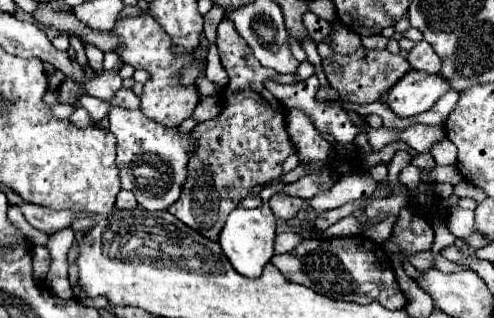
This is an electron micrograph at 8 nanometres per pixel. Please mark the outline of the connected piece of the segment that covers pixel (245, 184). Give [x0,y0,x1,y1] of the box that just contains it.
[168,19,294,241]

